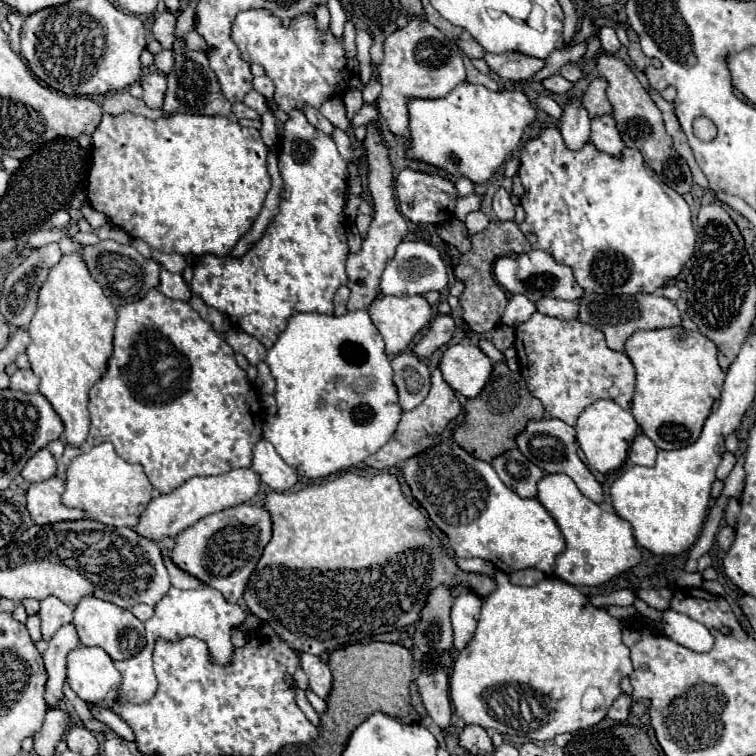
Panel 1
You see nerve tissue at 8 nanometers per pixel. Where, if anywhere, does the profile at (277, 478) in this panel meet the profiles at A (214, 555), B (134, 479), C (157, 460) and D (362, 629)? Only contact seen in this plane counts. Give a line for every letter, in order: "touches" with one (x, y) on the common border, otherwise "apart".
A: apart
B: apart
C: touches (252, 450)
D: touches (281, 491)

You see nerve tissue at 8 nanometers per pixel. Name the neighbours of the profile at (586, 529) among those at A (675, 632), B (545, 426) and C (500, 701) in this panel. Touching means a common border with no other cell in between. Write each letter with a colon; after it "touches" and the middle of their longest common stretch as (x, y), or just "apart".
A: apart
B: touches (576, 486)
C: touches (564, 581)

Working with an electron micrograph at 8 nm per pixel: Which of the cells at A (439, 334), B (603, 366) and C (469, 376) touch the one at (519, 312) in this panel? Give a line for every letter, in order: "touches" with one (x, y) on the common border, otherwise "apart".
A: apart
B: touches (526, 320)
C: apart

